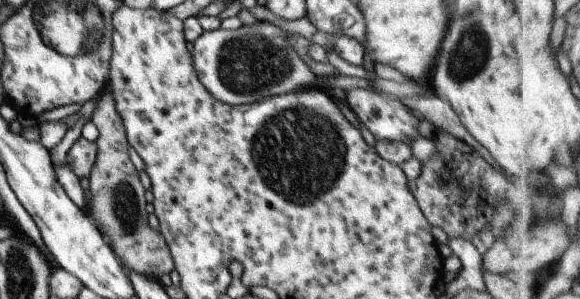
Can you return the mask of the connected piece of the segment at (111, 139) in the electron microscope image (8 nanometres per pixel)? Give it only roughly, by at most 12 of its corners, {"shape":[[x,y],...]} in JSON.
{"shape":[[111,90],[99,131],[84,212],[124,269],[159,281],[174,270],[148,224]]}

